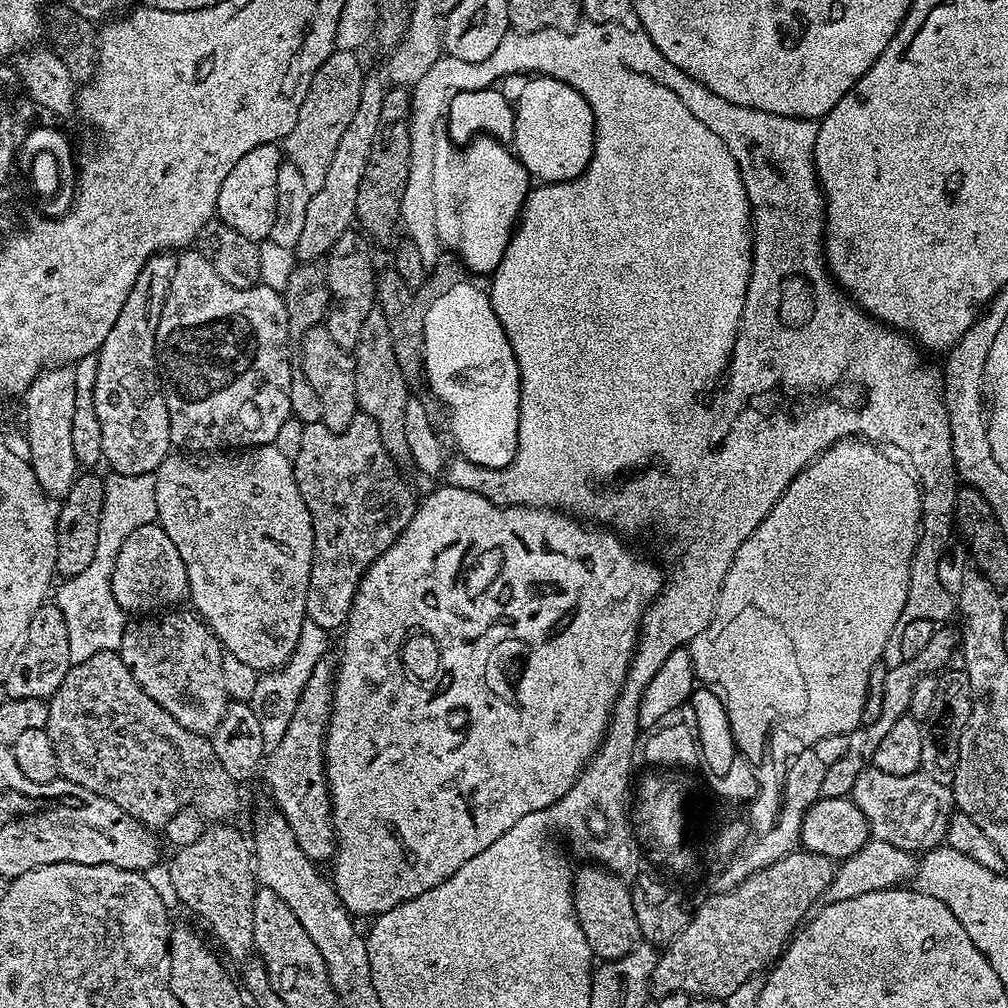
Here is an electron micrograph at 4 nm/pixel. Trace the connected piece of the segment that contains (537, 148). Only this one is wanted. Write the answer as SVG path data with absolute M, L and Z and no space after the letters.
M535 75L514 102L512 146L520 163L541 183L573 180L588 168L593 156L596 123L585 96L568 83L552 76Z

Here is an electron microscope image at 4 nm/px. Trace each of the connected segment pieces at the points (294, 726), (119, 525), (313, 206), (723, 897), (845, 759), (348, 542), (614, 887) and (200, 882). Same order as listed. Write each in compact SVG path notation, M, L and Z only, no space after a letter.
M327 659L320 660L302 690L290 726L278 746L271 749L262 768L268 783L271 803L286 818L298 844L317 862L331 861L336 855L336 825L332 819L332 795L328 792L328 774L324 767L324 740L332 717L334 668Z
M153 473L137 476L108 474L103 477L104 497L102 498L102 518L98 522L98 550L90 561L90 566L82 574L67 577L60 589L54 592L54 603L66 618L66 634L70 638L70 658L73 664L86 662L94 654L117 651L122 642L126 613L120 609L114 598L112 575L118 550L122 542L138 530L138 526L157 523L156 519L156 477Z
M369 71L365 75L362 98L358 98L358 110L354 110L354 118L350 126L346 126L342 142L338 142L326 182L322 190L313 192L310 206L306 206L306 223L294 249L297 261L316 262L327 257L334 242L338 242L338 238L342 238L342 234L353 227L358 186L362 182L362 174L366 174L366 162L370 162L370 150L378 134L378 118L382 115L382 98L386 98L389 87L390 81L383 71Z
M797 850L758 870L758 874L750 874L750 878L734 886L734 890L705 895L705 900L697 908L695 905L686 930L682 930L682 934L678 934L678 938L674 938L674 942L660 952L660 960L654 966L650 981L651 995L659 998L683 990L693 998L709 996L711 1000L723 1002L727 996L734 994L734 990L738 990L738 986L742 986L742 982L746 982L746 978L763 973L780 959L782 949L813 911L812 903L815 905L826 886L830 886L833 871L834 862L829 856Z
M940 626L937 627L934 638L930 638L930 643L919 654L914 654L914 658L904 660L898 666L888 669L886 682L882 682L882 711L879 712L878 718L874 718L874 722L869 724L861 723L859 728L855 728L847 737L848 745L845 746L844 753L833 764L831 761L825 767L822 790L820 791L821 797L851 797L852 787L858 778L858 774L862 774L864 769L871 765L874 750L878 750L882 738L886 738L886 733L893 728L894 722L898 722L898 718L908 715L910 698L914 694L914 686L918 686L918 680L939 673L945 667L943 664L951 656L952 632L948 629L948 626Z
M357 411L354 422L346 430L335 432L324 424L305 424L302 430L302 446L298 458L292 461L294 478L302 494L302 502L310 510L314 530L314 550L310 566L310 586L306 594L305 617L327 629L343 629L352 612L354 594L366 574L366 570L406 530L410 518L418 507L418 496L413 485L404 481L397 461L382 442L382 430L370 414Z
M585 864L573 875L572 901L582 932L593 957L599 961L616 961L641 943L638 918L635 917L629 885L611 871L597 864Z
M224 822L209 825L197 842L177 849L168 876L177 898L206 922L232 959L242 962L255 949L253 904L258 878L249 839L230 825Z

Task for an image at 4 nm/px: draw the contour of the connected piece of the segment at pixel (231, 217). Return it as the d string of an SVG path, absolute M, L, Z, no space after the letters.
M279 143L254 146L250 154L238 158L234 170L226 174L222 190L218 190L216 216L226 226L238 230L238 234L257 242L268 239L270 226L274 226L274 210L278 198L278 170L282 163L282 148Z

